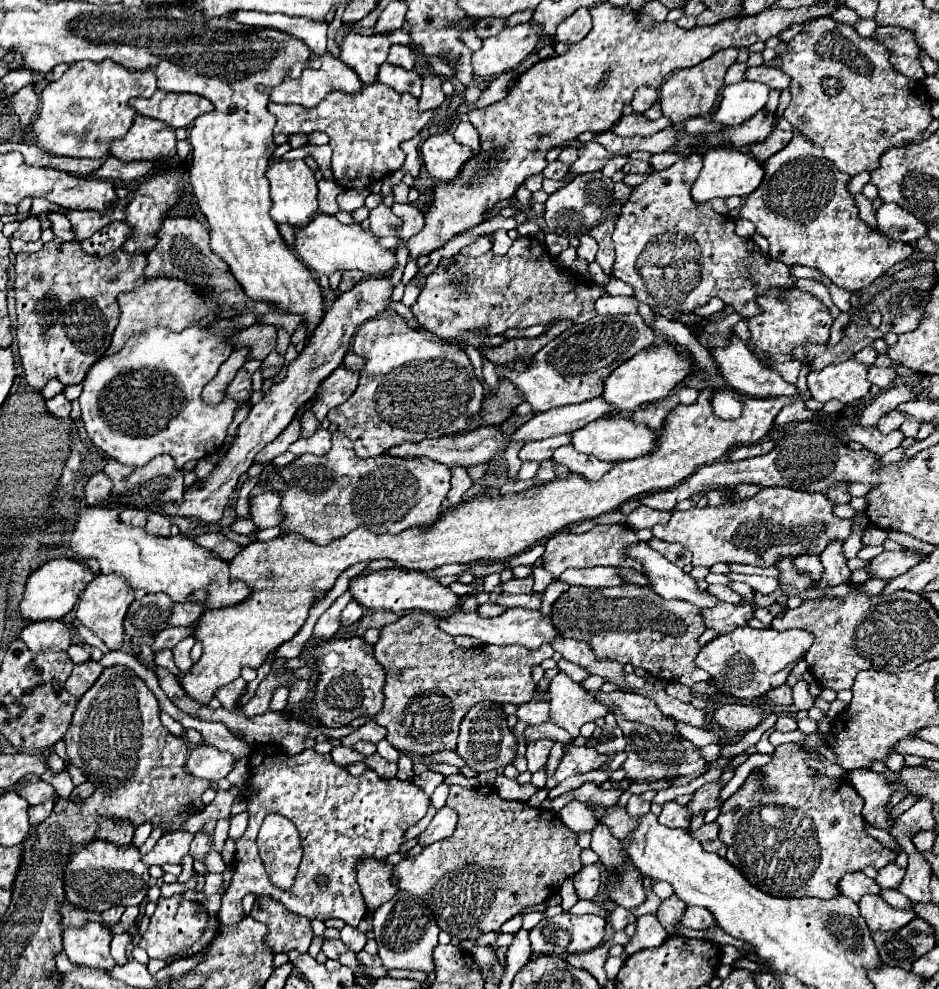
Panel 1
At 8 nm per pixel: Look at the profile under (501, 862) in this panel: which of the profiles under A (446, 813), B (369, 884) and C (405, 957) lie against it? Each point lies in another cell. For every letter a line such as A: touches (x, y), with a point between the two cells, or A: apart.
A: touches (455, 828)
B: touches (393, 878)
C: touches (413, 894)

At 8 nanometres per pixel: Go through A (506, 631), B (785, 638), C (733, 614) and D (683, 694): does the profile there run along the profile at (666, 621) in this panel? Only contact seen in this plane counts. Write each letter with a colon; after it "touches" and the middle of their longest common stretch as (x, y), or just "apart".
A: touches (553, 625)
B: touches (700, 667)
C: touches (703, 618)
D: touches (680, 683)

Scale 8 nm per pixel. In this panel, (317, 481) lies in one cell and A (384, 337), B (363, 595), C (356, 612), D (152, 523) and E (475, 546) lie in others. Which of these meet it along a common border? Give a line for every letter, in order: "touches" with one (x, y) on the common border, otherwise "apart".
A: touches (355, 450)
B: apart
C: apart
D: apart
E: touches (363, 527)

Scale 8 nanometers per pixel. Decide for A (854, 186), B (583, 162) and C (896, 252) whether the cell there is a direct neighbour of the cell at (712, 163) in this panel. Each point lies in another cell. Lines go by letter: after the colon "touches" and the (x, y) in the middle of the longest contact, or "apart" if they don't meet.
A: apart
B: apart
C: touches (761, 180)

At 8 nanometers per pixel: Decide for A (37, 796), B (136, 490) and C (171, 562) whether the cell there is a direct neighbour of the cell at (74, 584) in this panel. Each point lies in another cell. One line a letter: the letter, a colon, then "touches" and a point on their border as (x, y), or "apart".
A: apart
B: apart
C: touches (78, 558)

